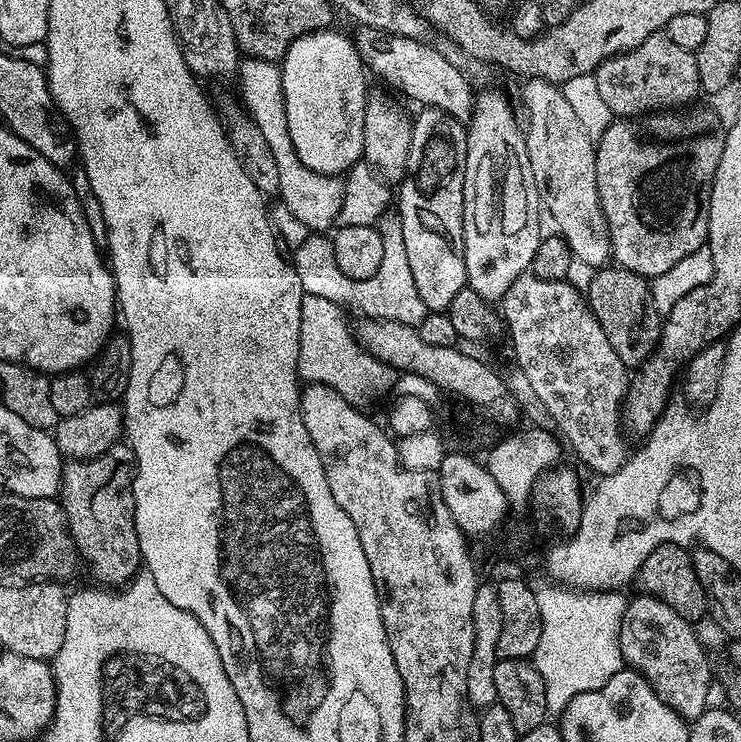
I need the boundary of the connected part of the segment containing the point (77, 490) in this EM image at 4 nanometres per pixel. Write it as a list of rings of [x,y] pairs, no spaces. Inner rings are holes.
[[[118,442],[110,450],[106,450],[106,454],[98,454],[93,460],[78,460],[75,462],[68,462],[63,465],[62,475],[60,478],[60,490],[58,493],[58,499],[61,506],[64,507],[64,516],[68,519],[68,533],[72,536],[72,545],[76,548],[79,559],[88,563],[88,568],[101,580],[101,585],[104,586],[123,586],[141,571],[142,557],[140,554],[140,543],[138,542],[138,534],[136,533],[136,503],[132,497],[132,477],[134,475],[134,469],[136,467],[136,455],[132,453],[131,443]]]

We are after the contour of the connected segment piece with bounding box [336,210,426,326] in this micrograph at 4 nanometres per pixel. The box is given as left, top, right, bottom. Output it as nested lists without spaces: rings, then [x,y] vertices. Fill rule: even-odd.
[[[389,210],[380,217],[378,229],[382,238],[382,262],[378,270],[360,281],[360,296],[336,296],[336,304],[361,312],[361,317],[377,322],[419,325],[426,315],[418,286],[414,286],[414,274],[406,258],[406,242],[402,238],[402,222],[395,211]]]

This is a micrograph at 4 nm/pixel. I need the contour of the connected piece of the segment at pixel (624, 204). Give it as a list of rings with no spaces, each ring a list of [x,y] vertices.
[[[688,106],[683,110],[656,110],[651,114],[631,118],[613,119],[610,127],[595,141],[596,146],[596,177],[598,178],[598,198],[602,202],[602,214],[606,214],[608,233],[612,243],[612,260],[617,265],[645,278],[653,278],[665,274],[670,267],[677,265],[682,258],[694,254],[699,248],[705,247],[708,239],[708,203],[712,193],[714,174],[718,170],[718,162],[722,162],[724,149],[725,125],[708,108]]]

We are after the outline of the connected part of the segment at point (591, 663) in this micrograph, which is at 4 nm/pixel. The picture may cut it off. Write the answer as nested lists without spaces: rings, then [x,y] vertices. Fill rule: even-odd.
[[[556,582],[547,583],[536,588],[538,610],[542,610],[542,638],[538,638],[534,663],[546,686],[546,706],[549,713],[560,714],[571,700],[578,698],[578,694],[598,690],[625,667],[624,656],[620,652],[620,627],[626,596],[620,590],[590,592],[561,586]]]

